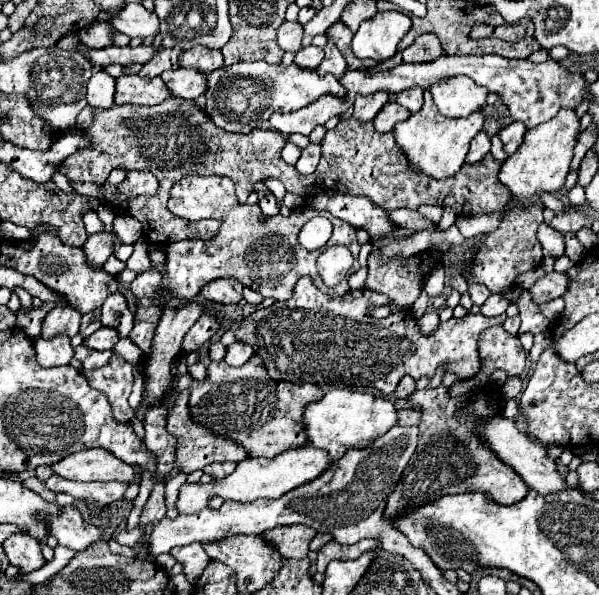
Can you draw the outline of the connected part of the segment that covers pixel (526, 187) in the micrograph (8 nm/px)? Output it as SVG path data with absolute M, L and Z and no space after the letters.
M562 110L558 112L558 116L554 116L554 120L548 120L538 128L526 132L524 144L504 160L498 174L498 180L504 186L508 186L514 202L524 202L544 192L556 192L558 188L564 186L578 128L580 128L580 120L576 118L574 110Z

